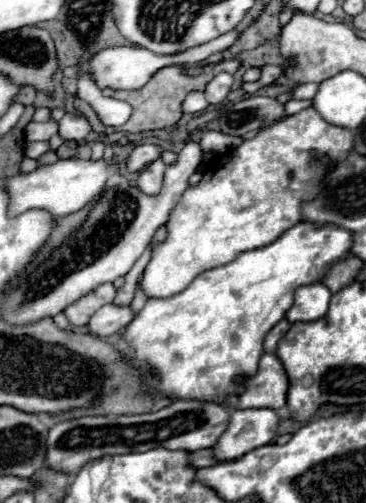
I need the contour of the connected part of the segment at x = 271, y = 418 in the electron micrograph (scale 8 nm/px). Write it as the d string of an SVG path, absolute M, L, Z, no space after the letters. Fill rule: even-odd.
M251 408L251 410L233 410L227 430L215 442L213 456L217 462L235 460L243 454L265 446L275 436L279 416L269 408Z

